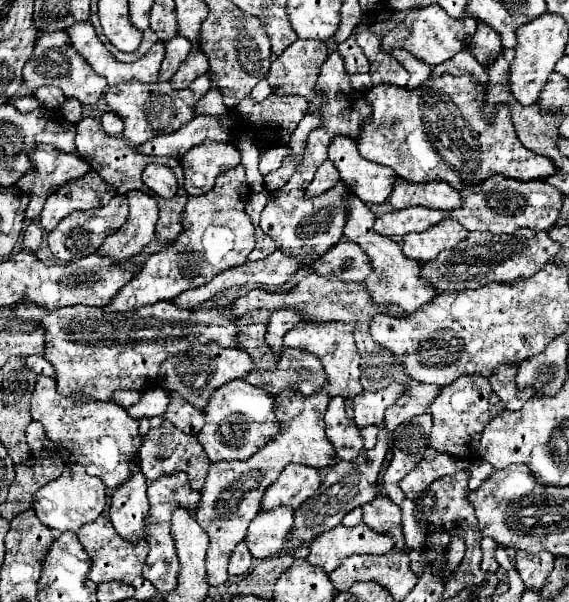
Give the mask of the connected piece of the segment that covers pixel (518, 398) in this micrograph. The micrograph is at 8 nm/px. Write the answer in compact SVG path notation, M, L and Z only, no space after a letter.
M502 365L496 367L496 373L490 377L490 385L498 395L500 403L508 411L520 411L524 401L535 395L534 388L518 389L516 385L516 369L518 365Z

